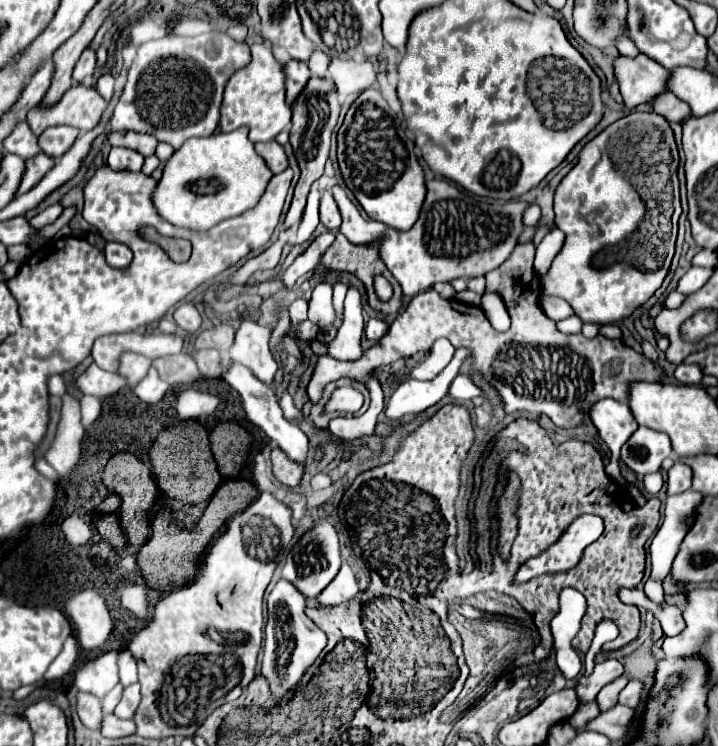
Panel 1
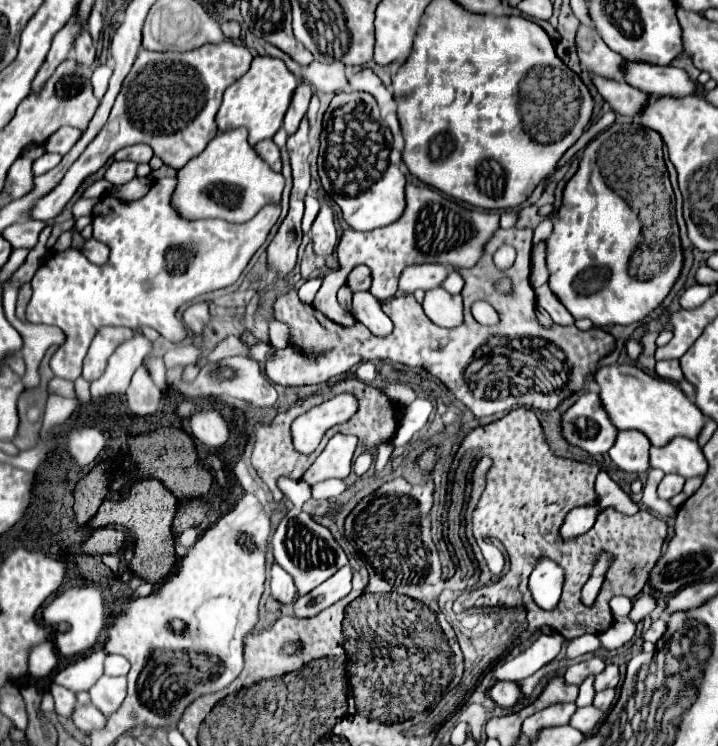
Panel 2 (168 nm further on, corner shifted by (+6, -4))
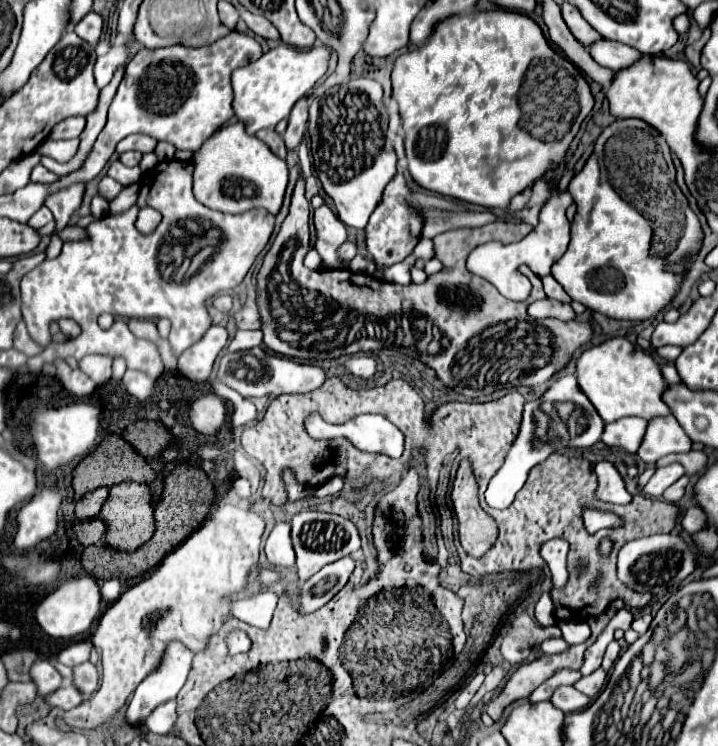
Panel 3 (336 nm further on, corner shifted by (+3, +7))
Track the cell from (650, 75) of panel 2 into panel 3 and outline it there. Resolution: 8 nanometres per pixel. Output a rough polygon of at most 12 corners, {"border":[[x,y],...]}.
{"border":[[597,41],[589,53],[613,71],[645,57],[617,41]]}

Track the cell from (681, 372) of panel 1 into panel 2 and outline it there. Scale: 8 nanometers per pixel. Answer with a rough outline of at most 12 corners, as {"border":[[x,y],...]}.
{"border":[[678,360],[656,362],[660,378],[678,382],[684,378]]}

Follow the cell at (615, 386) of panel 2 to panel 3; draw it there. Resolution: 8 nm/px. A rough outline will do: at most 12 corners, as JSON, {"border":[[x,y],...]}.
{"border":[[623,337],[583,351],[577,379],[605,423],[673,415],[651,353]]}

